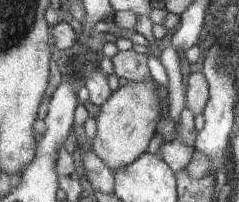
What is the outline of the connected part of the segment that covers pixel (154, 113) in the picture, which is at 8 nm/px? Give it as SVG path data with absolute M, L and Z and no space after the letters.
M138 82L120 86L109 100L102 104L100 116L96 118L98 136L91 150L112 172L126 170L148 150L150 140L156 134L156 124L161 120L161 101L159 90L154 84Z

